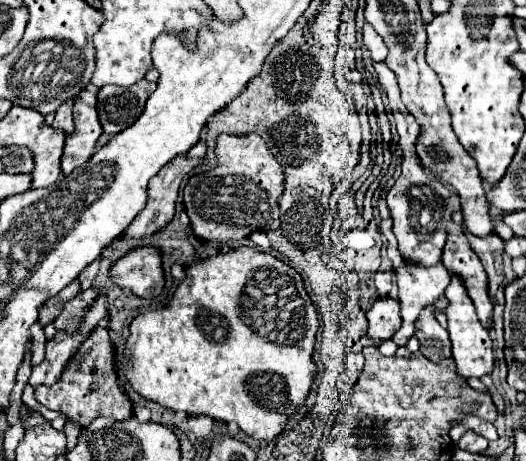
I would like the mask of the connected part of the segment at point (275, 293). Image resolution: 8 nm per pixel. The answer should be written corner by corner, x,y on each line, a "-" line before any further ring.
240,246
240,248
234,248
230,252
220,252
216,256
188,264
186,266
186,278
180,280
170,304
156,308
156,310
146,310
132,320
130,336
126,340
124,358
122,358
122,370
124,370
124,376
128,378
128,382
132,384
132,388
146,400
158,402
170,410
182,410
186,414
206,414
206,416
210,416
214,420
222,420
222,422
234,420
252,438
272,440
274,436
278,436
282,432
288,418
304,404
304,398
310,390
312,378
316,374
316,364
312,362
312,348
314,348
316,330
318,330
318,316
316,316
316,310
314,310
306,290
304,290
302,276
294,268
290,268
288,264
284,264
282,260
274,258
268,252

